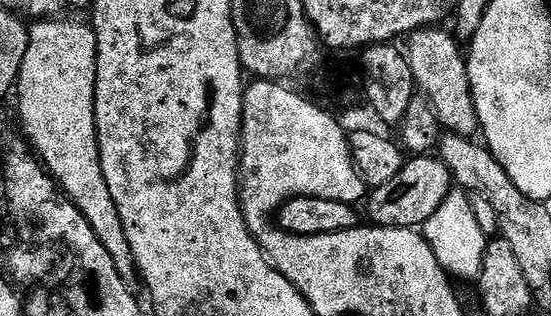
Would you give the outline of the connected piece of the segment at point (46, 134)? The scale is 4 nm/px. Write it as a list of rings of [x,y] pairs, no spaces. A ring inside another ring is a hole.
[[[58,18],[35,21],[29,27],[29,49],[25,49],[25,61],[21,61],[17,95],[19,91],[19,119],[23,122],[22,134],[39,156],[47,172],[55,178],[59,190],[63,191],[81,213],[93,225],[97,241],[105,245],[109,257],[117,264],[117,273],[123,280],[134,284],[137,279],[133,249],[129,237],[125,237],[125,225],[121,225],[121,213],[113,205],[113,193],[105,181],[101,169],[99,142],[95,128],[95,82],[97,81],[97,37],[94,26],[83,23],[59,23]]]

